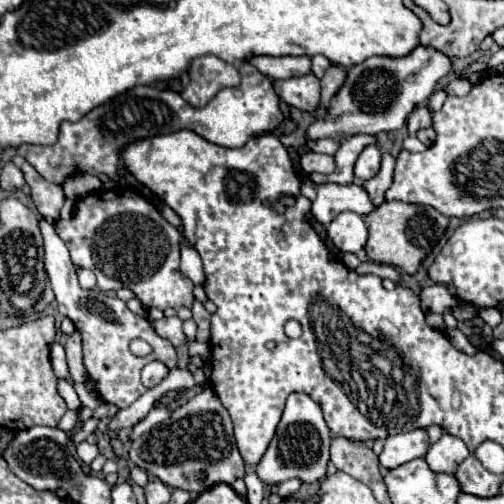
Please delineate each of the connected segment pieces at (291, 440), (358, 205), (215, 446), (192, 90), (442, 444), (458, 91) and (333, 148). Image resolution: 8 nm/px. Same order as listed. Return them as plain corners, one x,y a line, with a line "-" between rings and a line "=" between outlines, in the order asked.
292,393
286,399
286,409
276,435
264,453
262,461
254,467
258,477
266,485
278,485
286,479
298,477
304,483
314,483
326,475
326,463
330,459
330,429
322,417
320,405
304,393
=
352,183
352,185
320,185
316,187
318,197
312,201
312,215
318,223
328,225
336,215
344,211
352,211
358,215
368,215
374,207
370,203
368,193
=
206,387
180,405
170,419
134,439
128,455
134,465
156,475
164,485
196,495
208,491
208,487
214,487
216,483
232,485
246,475
244,461
234,441
230,415
212,387
=
214,55
194,59
188,75
190,85
182,91
182,99
192,107
204,107
220,89
240,85
240,73
236,65
230,65
=
444,433
426,453
426,461
430,465
432,471
436,473
454,473
456,467
470,455
470,451
466,449
466,445
450,435
=
452,79
452,81
448,81
448,85
444,87
444,91
448,93
448,95
458,95
458,97
462,97
462,95
466,95
468,91
470,91
470,83
466,81
466,79
=
318,139
318,141
308,141
308,147
316,153
326,153
326,155
336,155
340,143
334,139

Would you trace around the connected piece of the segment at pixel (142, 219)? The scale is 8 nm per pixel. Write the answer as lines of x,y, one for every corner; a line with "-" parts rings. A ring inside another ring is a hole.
96,191
76,203
70,219
56,223
60,239
68,245
72,263
90,269
98,279
98,289
132,289
144,307
180,309
192,307
194,283
180,273
180,233
158,209
134,191

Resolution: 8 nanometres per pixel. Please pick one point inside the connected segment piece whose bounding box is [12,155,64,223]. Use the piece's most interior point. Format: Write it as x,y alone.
48,197

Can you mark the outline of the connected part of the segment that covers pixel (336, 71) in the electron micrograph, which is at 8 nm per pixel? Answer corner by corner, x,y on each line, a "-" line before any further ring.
330,67
324,75
324,79
320,81
322,83
322,103
320,103
320,109
314,113
314,117
322,117
332,95
336,95
336,91
342,87
344,83
344,75
346,75
346,69
342,67

